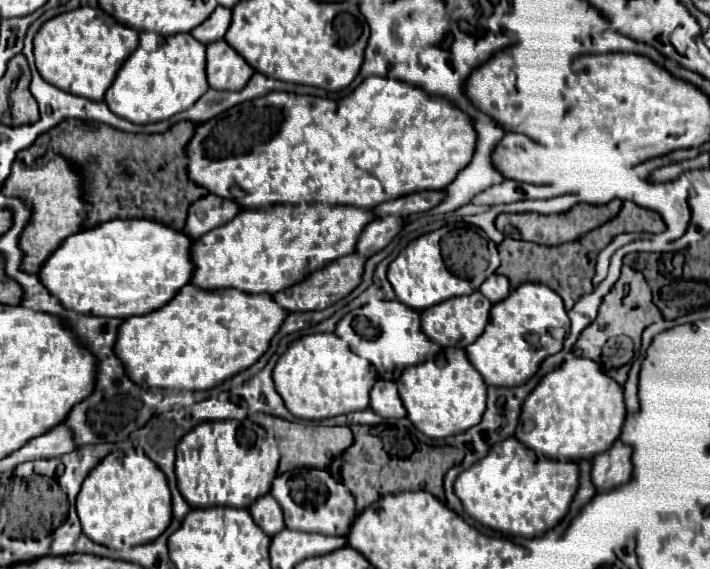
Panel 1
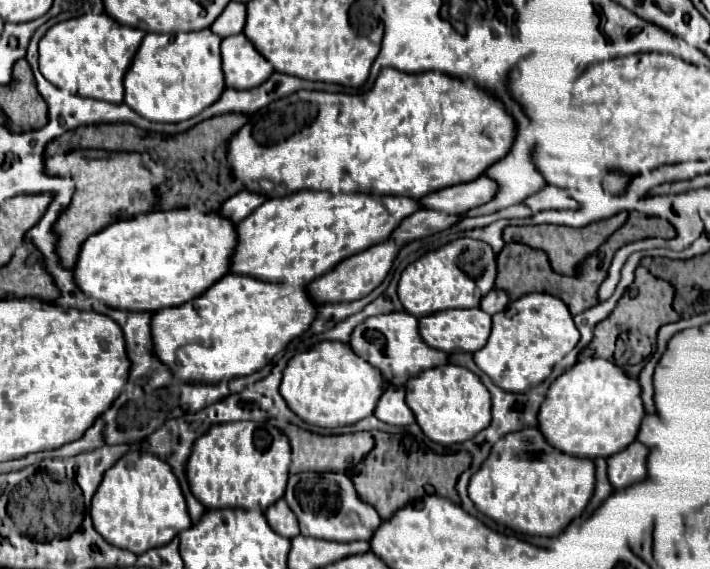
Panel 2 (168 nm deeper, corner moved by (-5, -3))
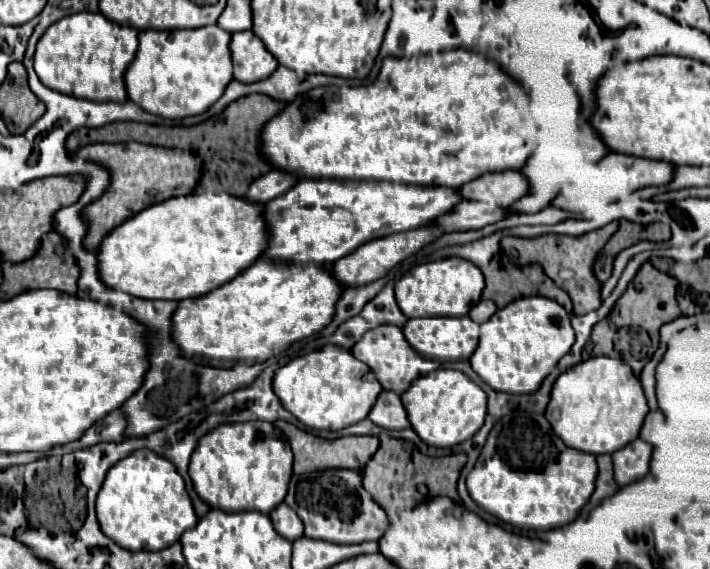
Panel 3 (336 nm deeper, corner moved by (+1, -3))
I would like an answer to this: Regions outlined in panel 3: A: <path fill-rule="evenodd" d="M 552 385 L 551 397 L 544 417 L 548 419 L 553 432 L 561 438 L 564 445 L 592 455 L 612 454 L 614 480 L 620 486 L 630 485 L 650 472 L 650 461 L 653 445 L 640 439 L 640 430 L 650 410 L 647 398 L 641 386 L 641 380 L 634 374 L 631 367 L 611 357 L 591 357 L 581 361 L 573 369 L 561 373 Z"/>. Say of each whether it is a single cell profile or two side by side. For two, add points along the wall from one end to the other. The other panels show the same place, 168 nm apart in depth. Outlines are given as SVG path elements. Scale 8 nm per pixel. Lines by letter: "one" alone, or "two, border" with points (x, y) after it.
A: two, border (639, 438), (634, 438), (612, 454)

